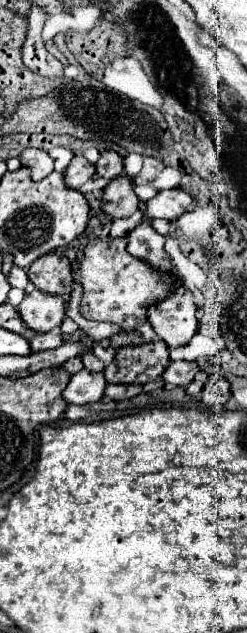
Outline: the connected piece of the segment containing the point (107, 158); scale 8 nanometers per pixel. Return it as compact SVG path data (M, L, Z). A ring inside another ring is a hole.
M104 151L96 163L96 175L104 177L104 179L114 179L118 175L122 175L124 171L124 163L122 157L116 151Z

